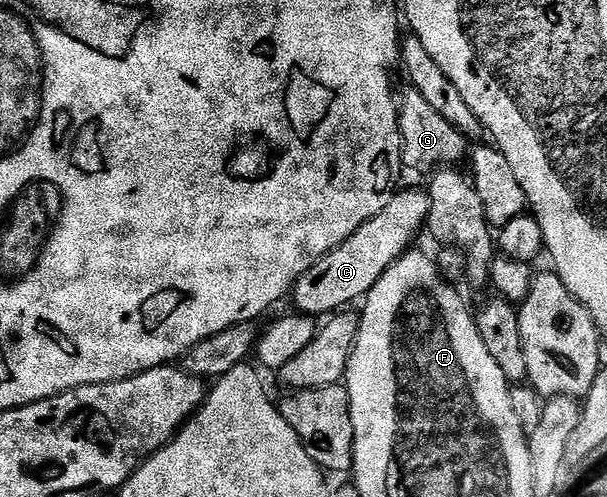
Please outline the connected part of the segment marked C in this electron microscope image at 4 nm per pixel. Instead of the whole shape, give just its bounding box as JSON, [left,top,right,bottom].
[293,189,429,316]

